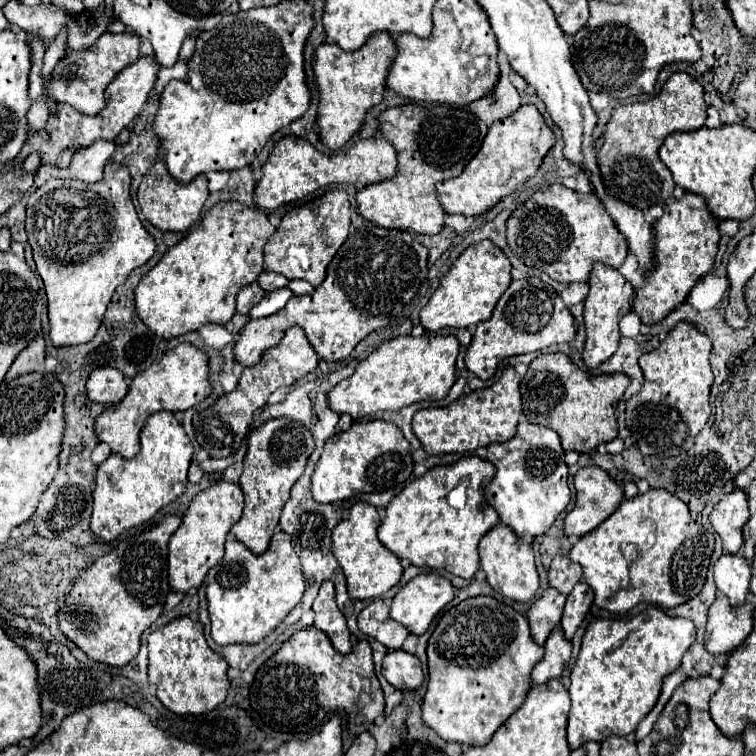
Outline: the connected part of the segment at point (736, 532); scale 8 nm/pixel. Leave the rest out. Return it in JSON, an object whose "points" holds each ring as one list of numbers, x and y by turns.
{"points":[[744,492,726,494,712,510,710,524,720,534,726,554,736,554,742,548,742,528,748,522,748,496]]}

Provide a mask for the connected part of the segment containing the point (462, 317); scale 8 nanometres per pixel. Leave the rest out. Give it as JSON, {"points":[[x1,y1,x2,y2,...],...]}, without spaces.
{"points":[[490,240,468,246,452,264,448,274,440,280,438,290,420,312,420,322,428,332,442,328,470,328,492,316,498,298,510,286,510,260]]}

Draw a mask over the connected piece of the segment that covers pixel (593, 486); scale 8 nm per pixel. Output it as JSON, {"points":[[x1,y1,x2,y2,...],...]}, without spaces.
{"points":[[598,466,580,468,574,476,574,486,576,486,576,504,566,514,566,520,564,520,564,534,566,536,584,536,584,534,588,534,596,526,600,526,620,506,620,502,624,498,624,490,608,476,608,472,604,472]]}

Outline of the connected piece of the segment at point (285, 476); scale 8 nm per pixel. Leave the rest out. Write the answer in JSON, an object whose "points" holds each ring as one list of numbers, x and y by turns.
{"points":[[274,418,250,432,248,452,244,458,244,472,240,476,240,488,244,492,244,512,232,526,232,534,250,548,254,554,264,554,278,526,278,518,286,498,290,496,292,484,304,474,308,456,314,450,310,430,288,418]]}

